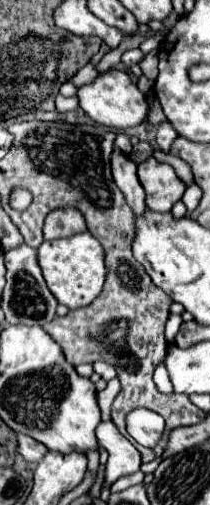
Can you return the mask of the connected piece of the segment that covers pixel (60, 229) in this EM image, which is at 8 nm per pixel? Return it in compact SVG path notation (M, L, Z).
M61 207L61 209L53 209L45 217L43 239L61 239L83 231L85 231L83 215L75 207Z

